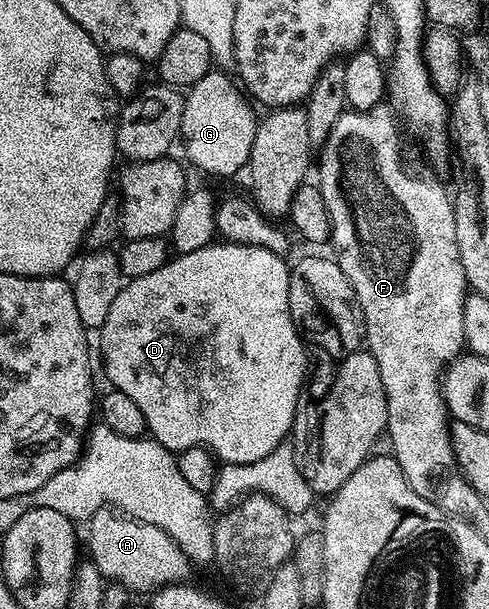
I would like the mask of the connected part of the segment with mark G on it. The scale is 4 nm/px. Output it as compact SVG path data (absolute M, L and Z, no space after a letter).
M212 70L207 72L200 82L188 89L184 97L182 110L182 130L180 137L185 142L188 158L201 170L215 176L231 176L248 165L251 146L255 138L258 115L255 116L254 105L248 100L246 93L223 72Z

